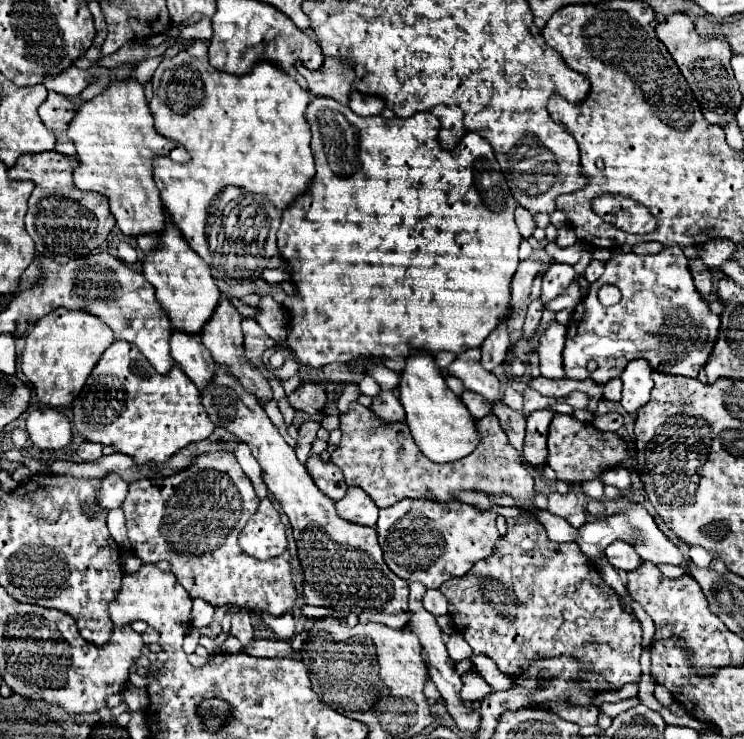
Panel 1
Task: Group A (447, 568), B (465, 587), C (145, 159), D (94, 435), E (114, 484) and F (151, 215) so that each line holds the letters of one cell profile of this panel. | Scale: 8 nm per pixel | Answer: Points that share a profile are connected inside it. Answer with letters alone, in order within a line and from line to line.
A
B
C F
D
E

